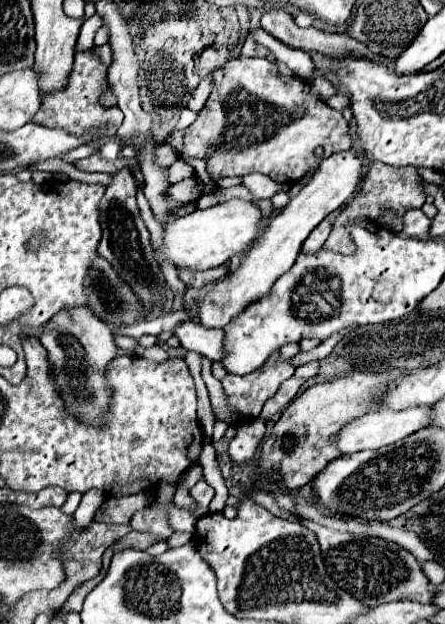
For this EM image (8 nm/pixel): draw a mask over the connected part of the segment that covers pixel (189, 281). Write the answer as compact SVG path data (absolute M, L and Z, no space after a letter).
M230 261L226 265L220 265L218 269L212 269L212 271L206 271L206 273L178 273L178 275L186 283L186 287L200 289L200 287L204 287L208 283L214 283L214 281L226 277L228 271L230 271Z

